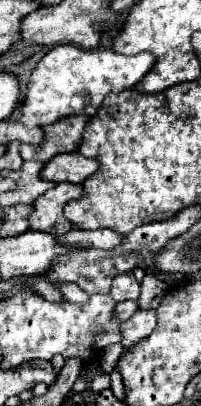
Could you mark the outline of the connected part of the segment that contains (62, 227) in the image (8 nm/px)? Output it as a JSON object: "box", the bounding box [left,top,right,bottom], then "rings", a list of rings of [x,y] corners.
{"box":[29,184,83,234],"rings":[[[57,184],[39,196],[33,204],[35,212],[29,218],[29,230],[49,232],[49,234],[65,234],[73,228],[73,224],[63,216],[63,206],[69,200],[79,200],[83,196],[81,184]]]}

